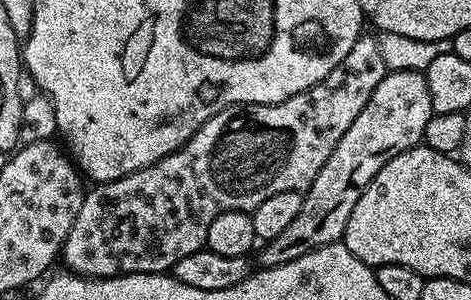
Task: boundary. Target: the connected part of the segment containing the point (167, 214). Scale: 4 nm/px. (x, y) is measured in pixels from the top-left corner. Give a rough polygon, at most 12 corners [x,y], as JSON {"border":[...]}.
{"border":[[358,37],[83,195],[76,276],[169,273],[212,218],[305,193],[387,71]]}

